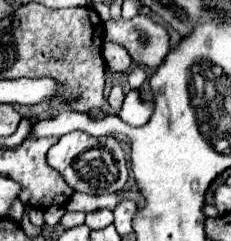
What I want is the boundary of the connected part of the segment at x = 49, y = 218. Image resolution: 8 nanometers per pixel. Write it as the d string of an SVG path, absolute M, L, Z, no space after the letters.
M48 207L44 209L44 222L46 225L56 225L64 215L64 207Z

